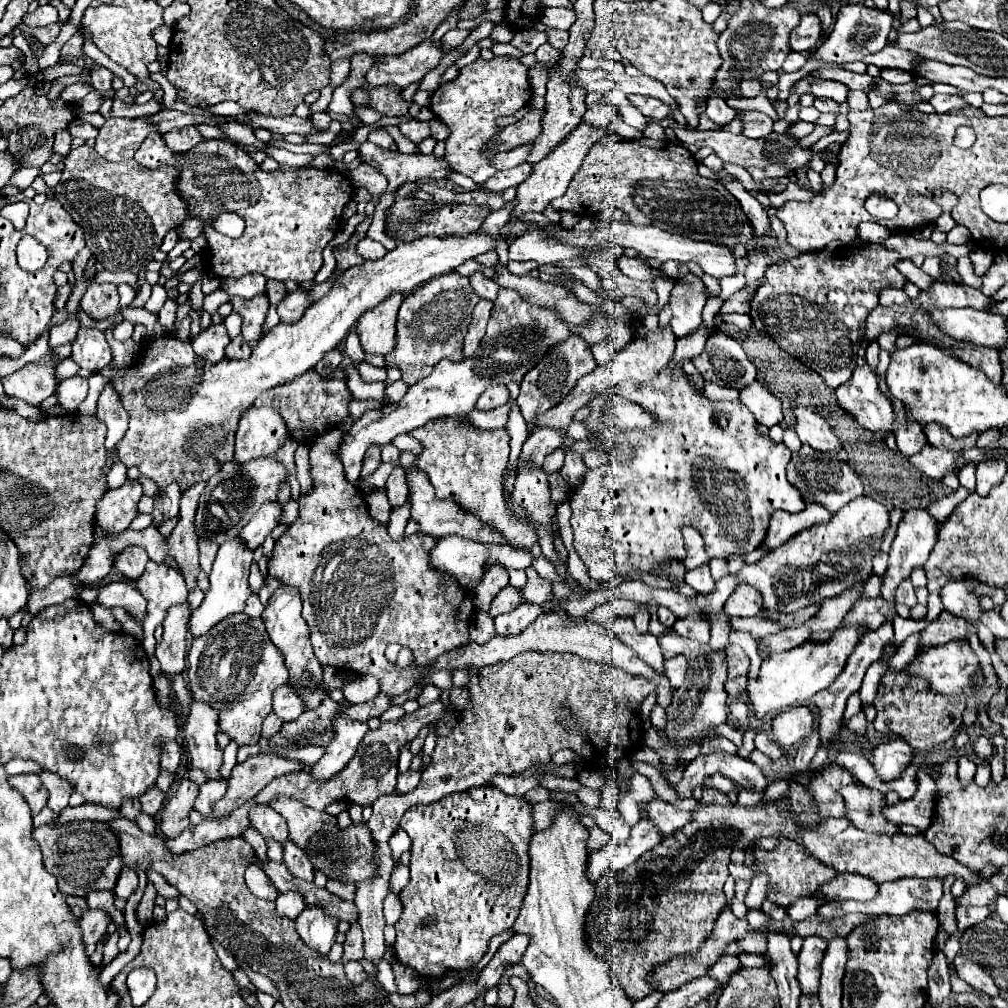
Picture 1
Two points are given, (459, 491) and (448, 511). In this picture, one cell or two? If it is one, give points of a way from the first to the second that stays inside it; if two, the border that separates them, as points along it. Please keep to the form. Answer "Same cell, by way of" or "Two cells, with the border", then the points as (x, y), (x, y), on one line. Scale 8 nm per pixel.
Two cells, with the border (425, 473), (434, 487), (434, 494), (439, 499), (452, 499), (463, 507), (465, 511), (473, 513), (473, 515), (481, 518), (481, 521), (487, 523)

